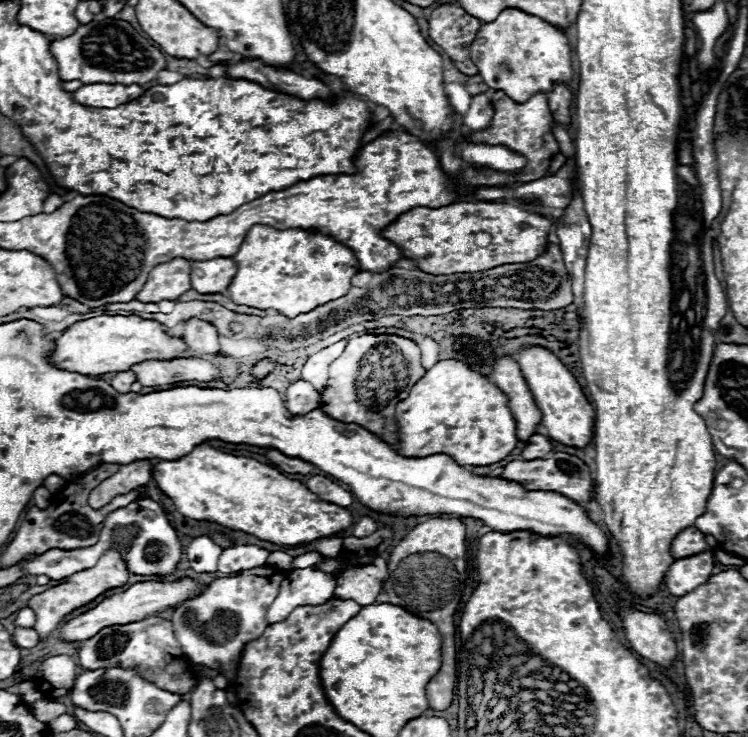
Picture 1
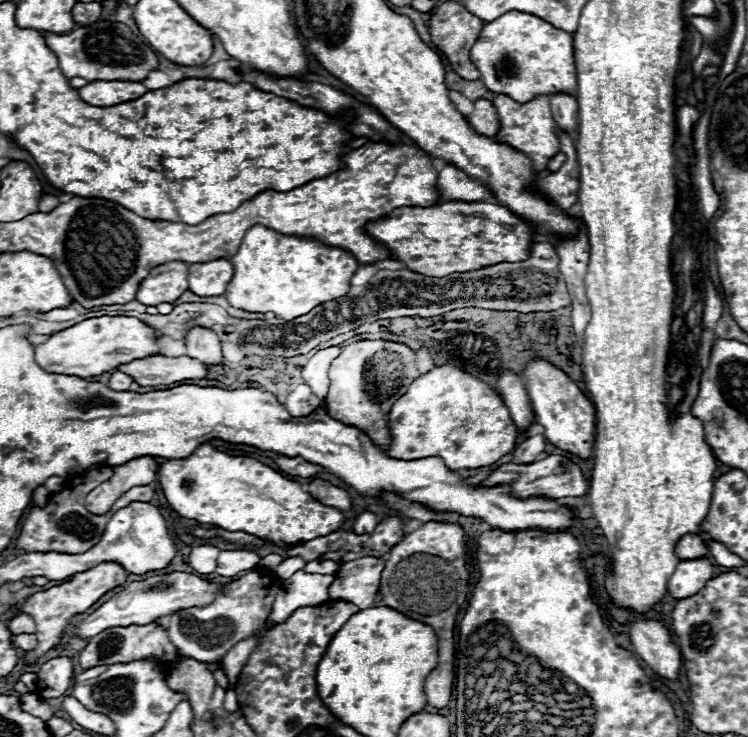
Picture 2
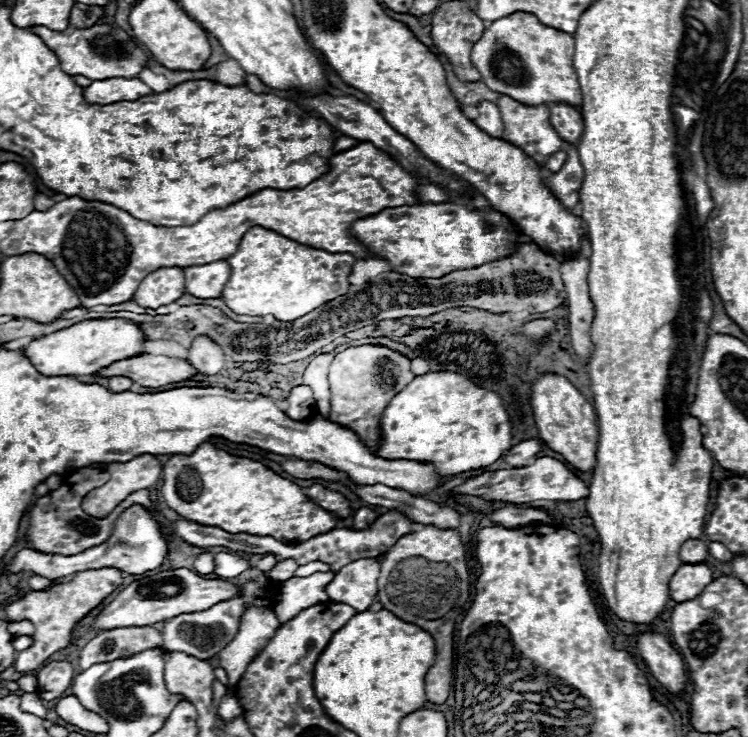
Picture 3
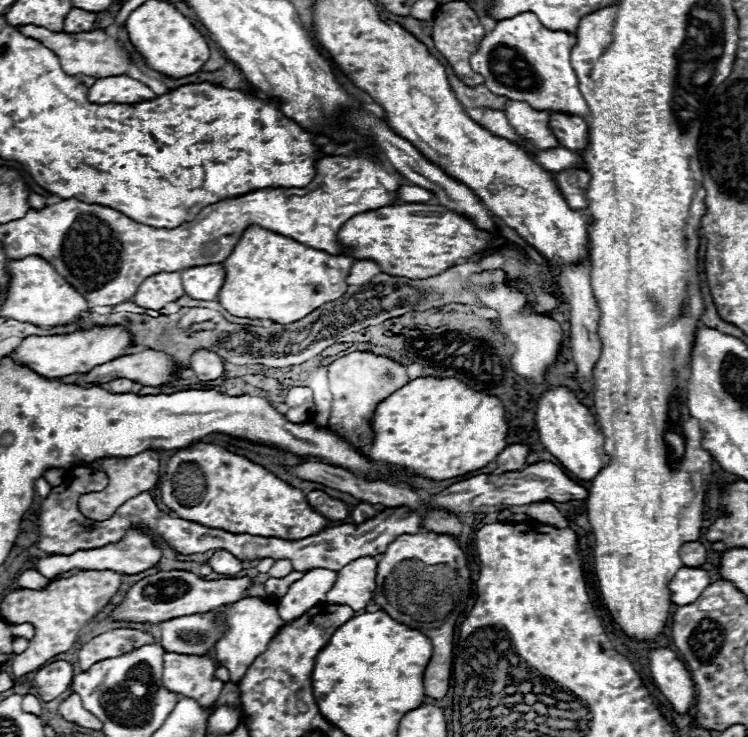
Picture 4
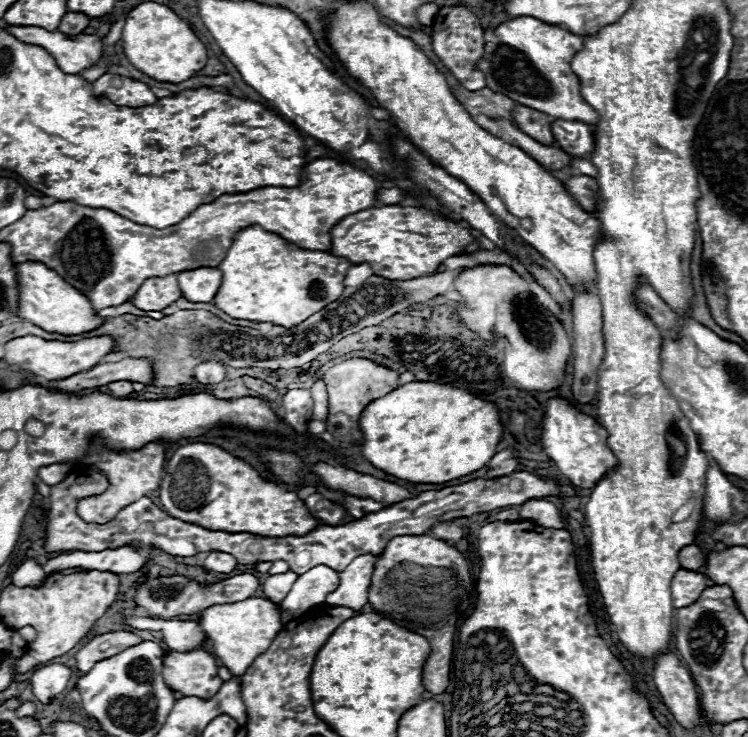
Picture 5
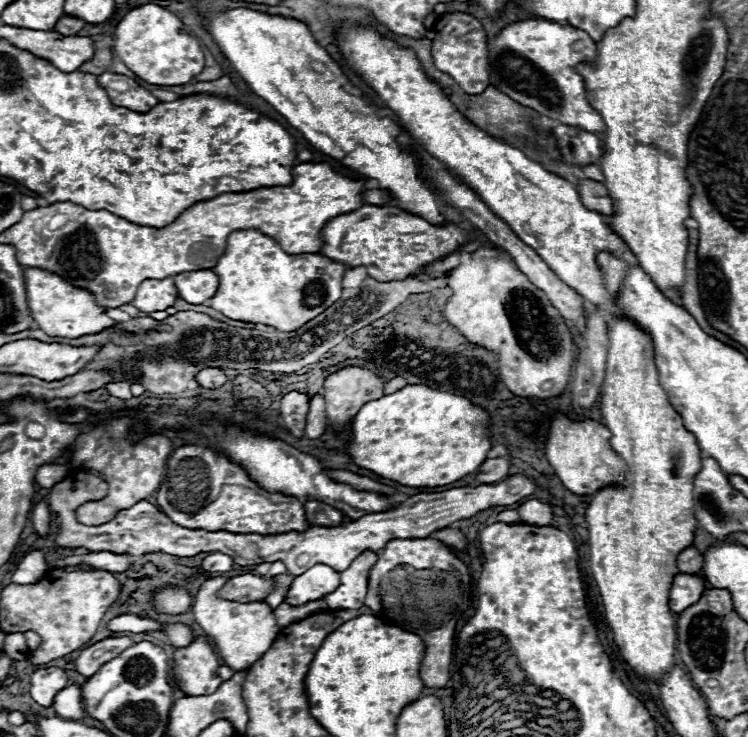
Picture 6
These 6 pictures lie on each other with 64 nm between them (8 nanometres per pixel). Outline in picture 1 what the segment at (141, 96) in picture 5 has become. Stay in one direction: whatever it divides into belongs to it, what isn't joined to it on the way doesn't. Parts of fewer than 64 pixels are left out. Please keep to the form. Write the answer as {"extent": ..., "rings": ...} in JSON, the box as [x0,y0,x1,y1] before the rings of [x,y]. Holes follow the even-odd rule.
{"extent":[74,84,144,108],"rings":[[[84,84],[74,90],[74,98],[80,104],[94,108],[116,108],[120,104],[132,102],[144,94],[144,88],[138,84],[120,86],[120,84]]]}

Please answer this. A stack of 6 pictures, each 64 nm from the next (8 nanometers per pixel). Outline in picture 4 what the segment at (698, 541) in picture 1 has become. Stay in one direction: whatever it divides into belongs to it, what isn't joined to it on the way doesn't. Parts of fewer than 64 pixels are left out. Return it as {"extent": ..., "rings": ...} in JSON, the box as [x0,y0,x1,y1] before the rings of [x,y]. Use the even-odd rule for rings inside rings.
{"extent":[680,542,706,566],"rings":[[[686,542],[680,548],[682,566],[702,566],[706,562],[706,548],[700,542]]]}

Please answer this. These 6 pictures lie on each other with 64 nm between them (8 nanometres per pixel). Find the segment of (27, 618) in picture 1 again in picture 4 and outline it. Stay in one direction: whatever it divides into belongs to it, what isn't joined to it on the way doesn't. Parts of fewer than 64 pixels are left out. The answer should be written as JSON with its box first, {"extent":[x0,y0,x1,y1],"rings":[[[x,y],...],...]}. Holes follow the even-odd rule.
{"extent":[10,624,34,640],"rings":[[[10,624],[10,630],[14,636],[22,636],[26,640],[34,638],[34,626],[32,624]]]}

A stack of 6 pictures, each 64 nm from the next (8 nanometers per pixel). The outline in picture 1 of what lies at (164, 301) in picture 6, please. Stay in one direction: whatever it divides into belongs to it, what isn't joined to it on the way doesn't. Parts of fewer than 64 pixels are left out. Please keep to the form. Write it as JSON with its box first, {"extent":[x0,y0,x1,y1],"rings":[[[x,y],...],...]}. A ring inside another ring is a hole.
{"extent":[136,258,192,304],"rings":[[[174,258],[170,262],[164,262],[156,266],[142,290],[138,292],[136,300],[148,304],[148,302],[160,302],[160,300],[176,300],[186,290],[190,290],[190,266],[192,262],[186,258]]]}

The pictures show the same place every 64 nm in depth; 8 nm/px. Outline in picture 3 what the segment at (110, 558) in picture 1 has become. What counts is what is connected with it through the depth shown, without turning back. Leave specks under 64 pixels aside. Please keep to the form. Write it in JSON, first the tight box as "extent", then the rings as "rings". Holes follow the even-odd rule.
{"extent":[4,568,124,674],"rings":[[[100,568],[100,570],[84,570],[76,572],[72,580],[68,582],[58,582],[50,586],[48,590],[28,590],[20,594],[16,600],[8,602],[4,606],[6,620],[10,622],[20,622],[20,620],[30,620],[36,626],[36,634],[32,636],[32,646],[24,652],[16,654],[14,668],[20,674],[26,674],[30,670],[38,670],[46,658],[50,658],[54,652],[64,650],[72,642],[72,630],[76,624],[92,612],[98,604],[102,604],[104,598],[108,598],[120,584],[122,584],[124,572],[116,568]]]}

